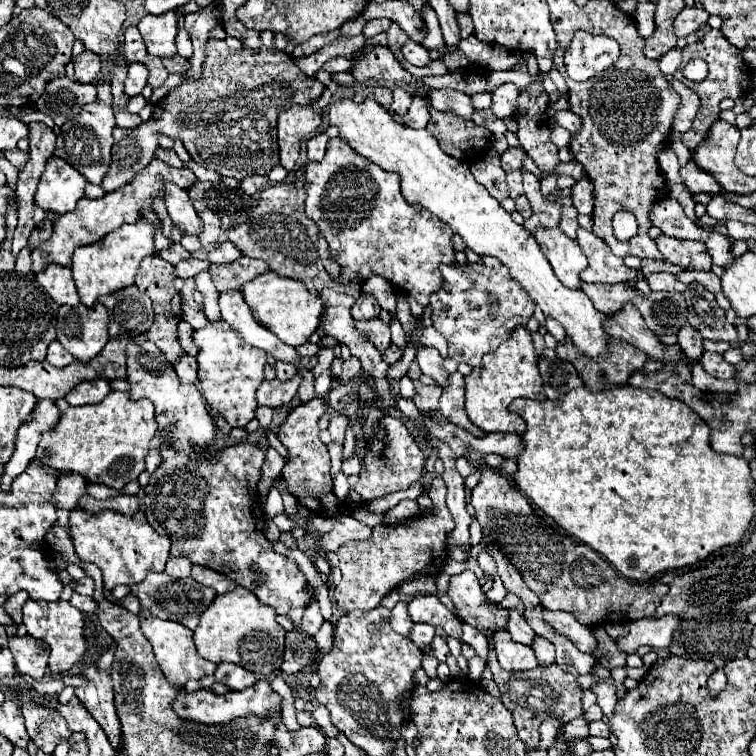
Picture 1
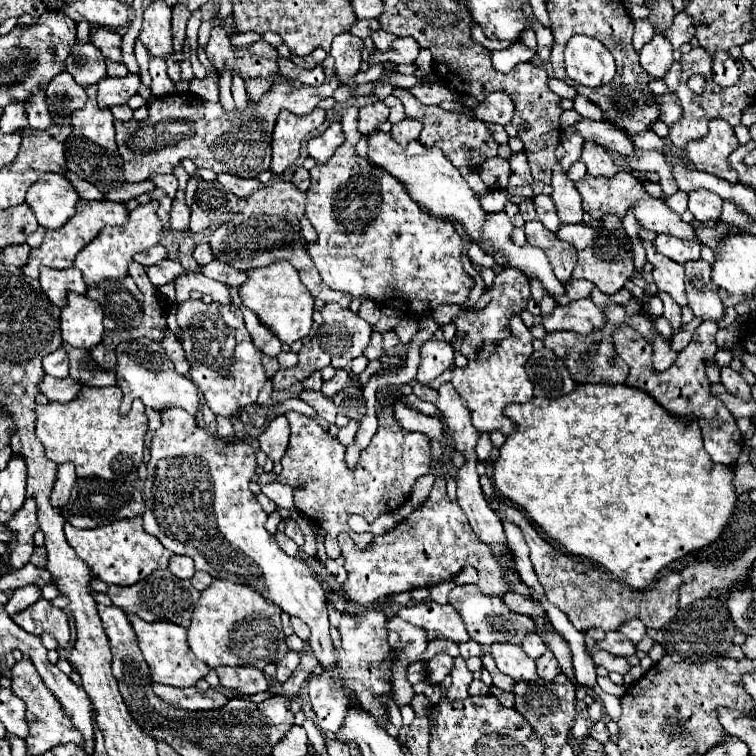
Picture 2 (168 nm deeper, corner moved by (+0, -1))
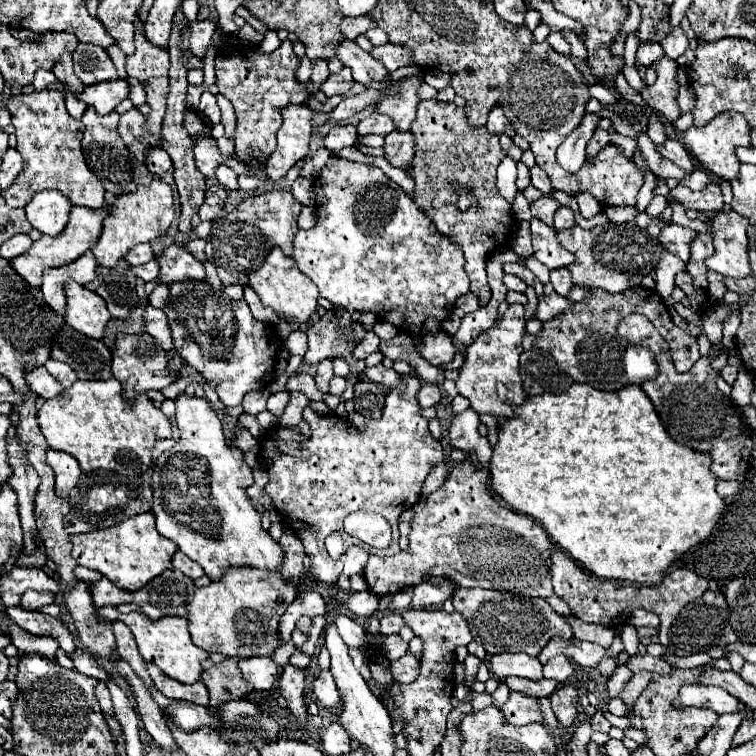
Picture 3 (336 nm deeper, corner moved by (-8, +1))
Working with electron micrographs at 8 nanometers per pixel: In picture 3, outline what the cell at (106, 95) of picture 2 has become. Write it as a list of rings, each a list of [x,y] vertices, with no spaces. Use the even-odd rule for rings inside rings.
[[[116,79],[116,81],[104,81],[84,87],[78,99],[84,101],[88,107],[94,107],[96,113],[108,115],[122,99],[128,97],[128,91],[130,91],[128,83],[124,79]]]

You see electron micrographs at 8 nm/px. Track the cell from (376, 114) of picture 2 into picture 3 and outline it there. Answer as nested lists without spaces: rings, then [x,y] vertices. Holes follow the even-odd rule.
[[[372,113],[364,121],[358,123],[358,135],[370,135],[370,133],[374,133],[374,135],[386,137],[392,131],[394,131],[392,119],[390,117],[384,117],[380,113]]]

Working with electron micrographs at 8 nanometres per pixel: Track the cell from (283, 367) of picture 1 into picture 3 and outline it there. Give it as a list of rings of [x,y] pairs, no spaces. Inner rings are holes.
[[[292,331],[288,335],[288,339],[284,341],[286,349],[290,351],[290,355],[304,355],[308,345],[306,345],[306,333],[304,331]]]

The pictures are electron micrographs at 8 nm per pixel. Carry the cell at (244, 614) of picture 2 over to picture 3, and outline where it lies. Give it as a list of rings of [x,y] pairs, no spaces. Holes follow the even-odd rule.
[[[284,533],[278,539],[284,549],[284,563],[278,571],[232,567],[220,579],[206,587],[198,587],[188,609],[188,631],[196,647],[208,653],[222,653],[228,657],[258,657],[272,655],[280,641],[276,641],[278,621],[286,607],[296,599],[296,589],[304,577],[304,545],[294,533]]]

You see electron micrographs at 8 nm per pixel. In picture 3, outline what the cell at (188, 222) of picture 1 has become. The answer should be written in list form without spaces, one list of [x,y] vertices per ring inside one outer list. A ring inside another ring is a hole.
[[[150,147],[146,153],[146,167],[154,175],[172,173],[172,161],[170,155],[162,147]]]

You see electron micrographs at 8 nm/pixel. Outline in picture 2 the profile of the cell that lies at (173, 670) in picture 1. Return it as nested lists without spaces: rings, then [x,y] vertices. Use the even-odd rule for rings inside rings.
[[[130,615],[130,623],[136,631],[138,637],[138,645],[144,653],[144,659],[148,661],[150,669],[152,669],[152,677],[156,683],[164,683],[164,685],[172,685],[172,687],[192,687],[196,681],[204,679],[210,671],[210,667],[202,661],[198,661],[188,643],[186,643],[186,629],[180,625],[172,625],[166,621],[156,621],[156,623],[146,623],[144,619],[140,619],[138,615]]]

